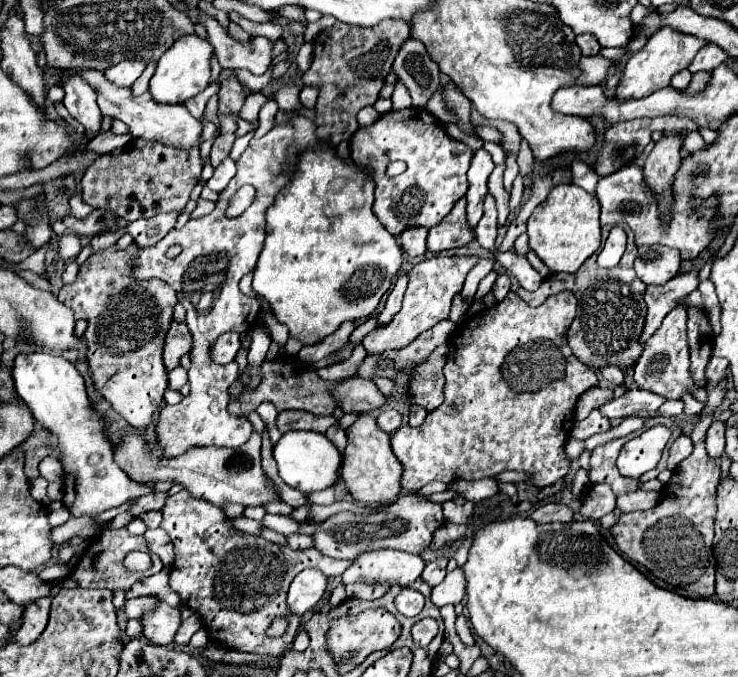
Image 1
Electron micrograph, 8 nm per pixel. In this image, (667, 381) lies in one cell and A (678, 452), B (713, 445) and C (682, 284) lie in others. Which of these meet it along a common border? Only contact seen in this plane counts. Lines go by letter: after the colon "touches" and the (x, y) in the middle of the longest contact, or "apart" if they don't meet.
A: apart
B: apart
C: touches (661, 322)

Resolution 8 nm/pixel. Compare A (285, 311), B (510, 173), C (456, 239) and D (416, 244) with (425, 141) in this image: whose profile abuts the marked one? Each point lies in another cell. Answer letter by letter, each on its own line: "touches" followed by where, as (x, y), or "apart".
A: touches (373, 196)
B: apart
C: touches (446, 214)
D: touches (411, 228)

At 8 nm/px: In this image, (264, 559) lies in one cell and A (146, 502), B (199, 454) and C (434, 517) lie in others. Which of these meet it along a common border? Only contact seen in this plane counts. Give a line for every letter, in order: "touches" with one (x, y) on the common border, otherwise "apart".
A: touches (165, 503)
B: touches (202, 497)
C: touches (329, 555)

